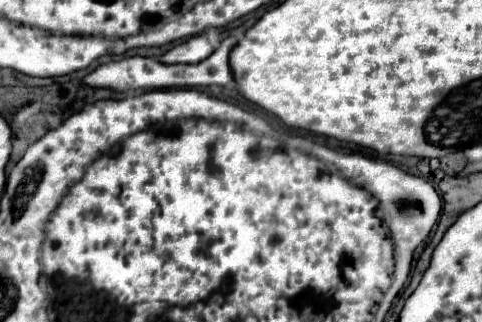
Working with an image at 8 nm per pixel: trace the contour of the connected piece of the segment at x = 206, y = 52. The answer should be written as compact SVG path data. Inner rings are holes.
M197 35L185 43L169 49L159 61L163 61L163 63L199 63L199 61L207 59L211 53L213 53L213 45L207 41L207 37Z

